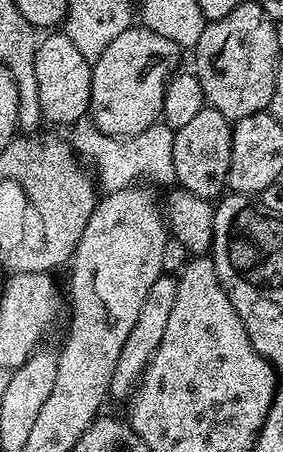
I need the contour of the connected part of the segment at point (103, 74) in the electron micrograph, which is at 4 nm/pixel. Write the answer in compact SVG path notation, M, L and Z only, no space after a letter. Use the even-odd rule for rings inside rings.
M133 25L116 37L98 60L92 63L89 118L106 135L138 135L159 122L165 89L179 70L178 58L183 48L144 25Z

